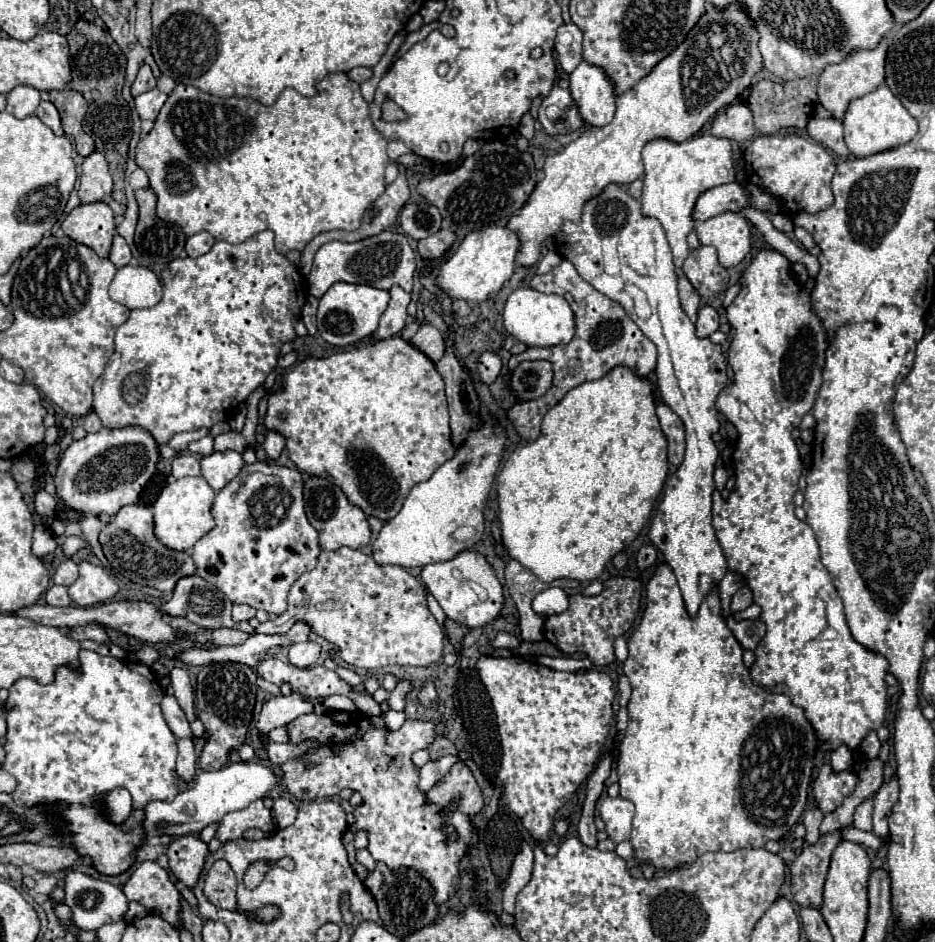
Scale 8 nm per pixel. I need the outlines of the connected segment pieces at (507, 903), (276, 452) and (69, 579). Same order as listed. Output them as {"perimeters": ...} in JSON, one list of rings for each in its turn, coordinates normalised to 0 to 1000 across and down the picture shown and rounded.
{"perimeters":[[[[560,896],[560,900],[556,902],[556,907],[552,909],[552,913],[548,917],[545,932],[539,938],[537,960],[539,960],[539,968],[545,972],[550,970],[550,955],[552,955],[554,945],[558,945],[563,941],[563,936],[567,936],[567,932],[569,932],[569,919],[571,919],[569,900],[565,896]]],[[[287,459],[287,461],[284,461],[282,476],[284,476],[284,482],[287,482],[289,486],[297,486],[304,473],[306,473],[306,467],[302,465],[302,461],[297,461],[297,459]]],[[[73,592],[60,603],[56,618],[58,620],[66,620],[66,622],[75,622],[81,614],[83,614],[83,601]]]]}

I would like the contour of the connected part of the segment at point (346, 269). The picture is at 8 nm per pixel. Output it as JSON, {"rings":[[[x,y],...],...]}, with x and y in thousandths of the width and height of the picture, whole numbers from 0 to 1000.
{"rings":[[[417,244],[406,246],[404,251],[385,255],[385,257],[351,257],[342,261],[336,274],[334,289],[329,293],[329,306],[332,312],[342,316],[355,301],[359,299],[374,299],[374,301],[394,301],[400,306],[417,308],[417,304],[426,301],[434,310],[441,308],[441,295],[443,295],[445,278],[443,268],[434,255],[432,248],[421,248]]]}

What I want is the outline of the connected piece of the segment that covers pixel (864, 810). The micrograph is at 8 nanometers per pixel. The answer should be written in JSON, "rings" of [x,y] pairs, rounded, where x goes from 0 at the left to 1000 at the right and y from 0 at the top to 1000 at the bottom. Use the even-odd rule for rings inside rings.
{"rings":[[[935,843],[926,847],[913,862],[913,877],[920,881],[933,881],[933,849]]]}

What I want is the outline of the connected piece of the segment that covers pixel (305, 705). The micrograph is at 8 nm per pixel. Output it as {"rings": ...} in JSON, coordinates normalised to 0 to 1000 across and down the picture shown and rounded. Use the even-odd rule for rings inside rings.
{"rings":[[[321,737],[291,739],[291,741],[282,747],[274,771],[276,771],[278,779],[284,779],[284,777],[289,777],[291,773],[310,769],[314,762],[319,762],[319,760],[323,760],[323,758],[336,756],[336,747],[340,747],[340,743],[336,743],[336,741],[325,743],[325,739],[321,739]]]}

